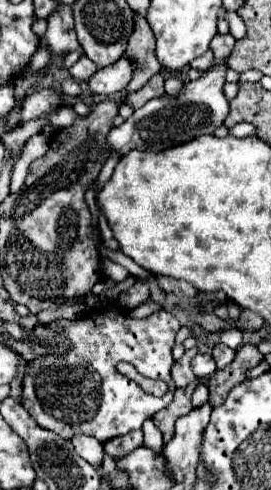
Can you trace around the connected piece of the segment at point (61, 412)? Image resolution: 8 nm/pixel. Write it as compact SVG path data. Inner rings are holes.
M110 307L104 313L90 313L80 321L50 323L64 339L72 341L72 349L62 355L46 355L28 363L22 389L22 405L36 423L64 439L74 435L90 435L100 443L140 429L146 419L164 409L172 401L176 389L170 367L174 365L172 347L180 329L178 319L160 309L146 319L132 319L124 311ZM118 361L132 363L138 373L150 379L162 379L168 385L164 397L144 393L134 381L116 371Z

